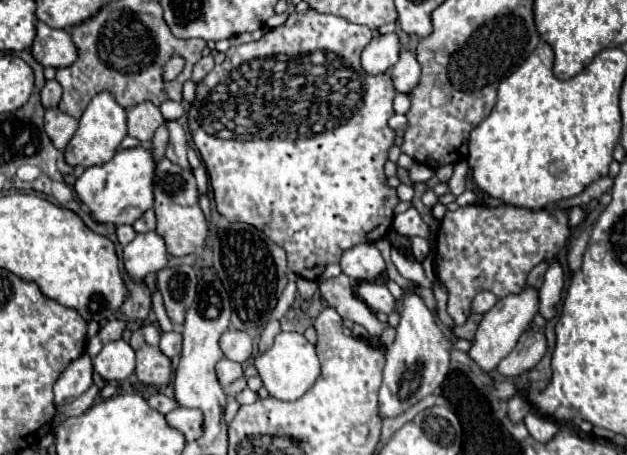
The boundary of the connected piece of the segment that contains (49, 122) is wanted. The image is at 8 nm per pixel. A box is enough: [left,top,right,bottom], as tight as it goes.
[44,108,78,150]

